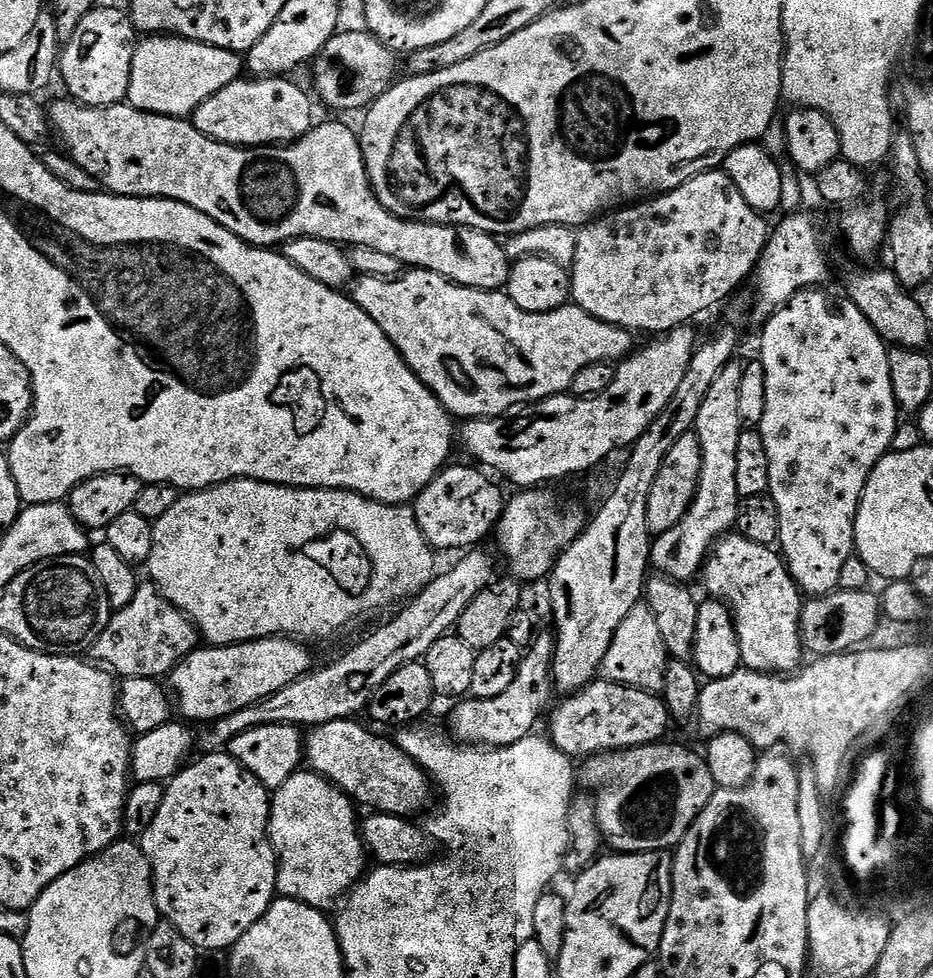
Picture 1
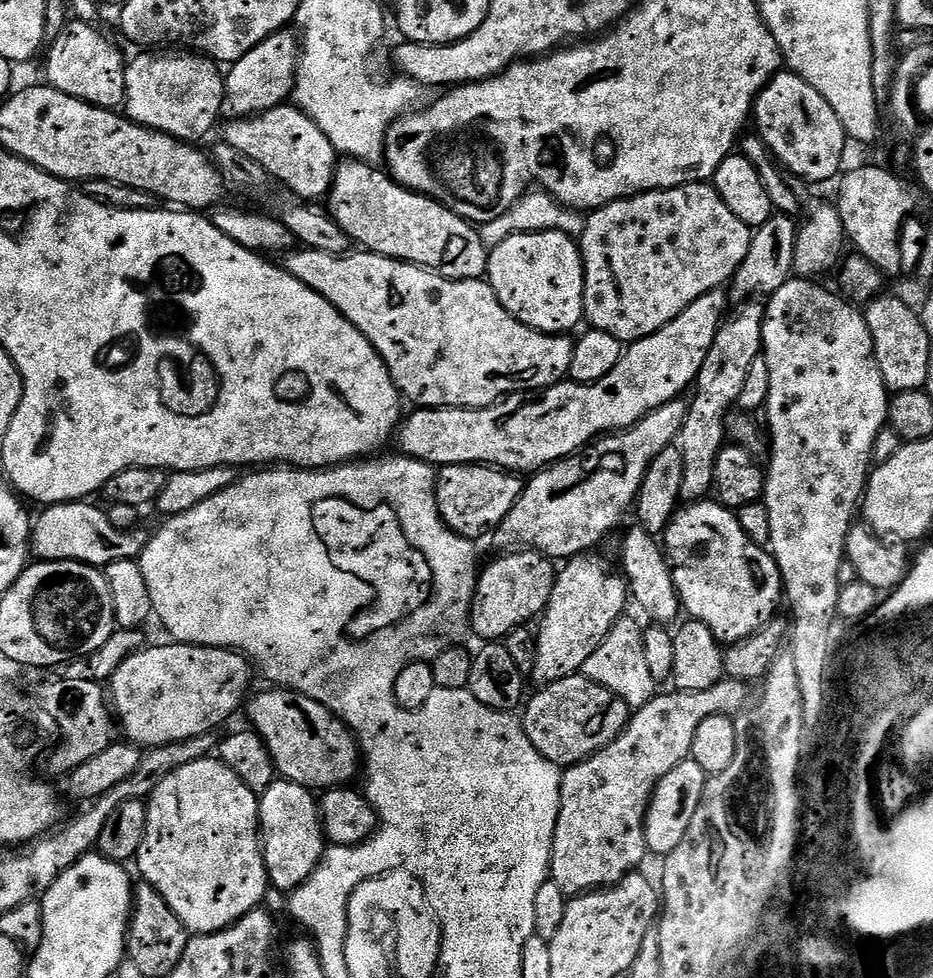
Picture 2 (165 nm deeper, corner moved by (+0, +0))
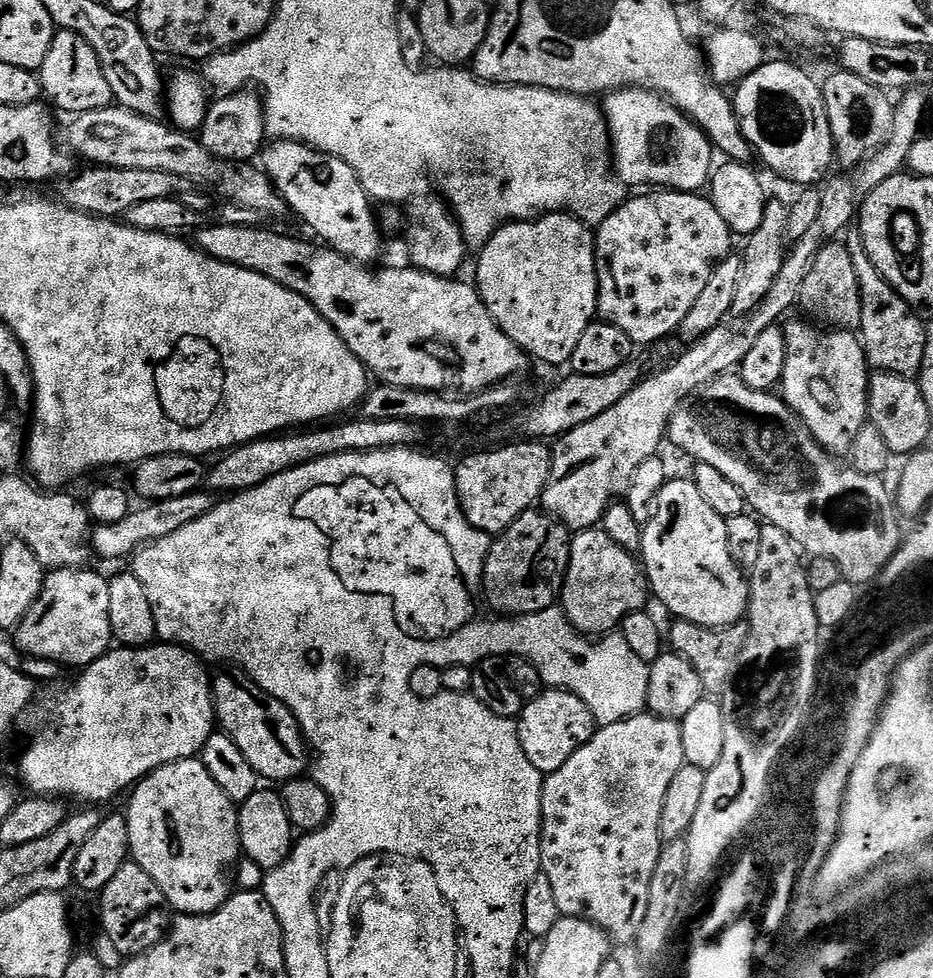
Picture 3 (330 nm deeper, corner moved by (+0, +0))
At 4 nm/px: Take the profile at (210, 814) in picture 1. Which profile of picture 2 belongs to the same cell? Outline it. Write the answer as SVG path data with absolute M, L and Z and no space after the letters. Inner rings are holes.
M205 758L198 762L190 762L190 766L182 766L182 770L174 770L170 778L158 782L158 790L154 790L154 794L148 797L146 803L148 806L146 834L142 838L140 853L136 855L134 864L135 867L140 867L140 872L144 875L141 876L143 883L154 886L154 890L158 890L162 898L166 898L166 906L170 906L170 910L178 914L178 918L187 926L189 933L205 936L211 932L220 932L265 903L270 892L270 885L260 834L260 802L257 793L252 792L250 786L246 786L246 782L242 782L242 778L238 778L238 774L230 770L230 766L226 766L219 758Z

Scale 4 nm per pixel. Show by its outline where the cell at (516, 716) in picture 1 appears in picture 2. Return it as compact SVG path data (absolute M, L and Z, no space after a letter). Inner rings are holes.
M596 555L574 556L559 569L550 602L536 632L538 662L530 676L537 680L537 685L553 684L577 675L590 654L602 646L612 625L625 615L624 607L630 604L627 579L619 571L612 572L611 566Z

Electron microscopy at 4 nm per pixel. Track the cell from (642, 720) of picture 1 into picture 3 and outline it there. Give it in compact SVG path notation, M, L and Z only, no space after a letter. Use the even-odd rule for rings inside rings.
M545 687L533 700L527 701L518 717L518 731L522 750L526 750L526 758L534 765L534 770L557 772L590 738L595 734L598 725L594 714L590 714L590 706L578 698L578 694L568 692L565 688Z

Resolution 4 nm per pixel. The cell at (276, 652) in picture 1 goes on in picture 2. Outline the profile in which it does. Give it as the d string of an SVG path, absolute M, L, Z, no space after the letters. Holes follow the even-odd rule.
M167 643L160 644L157 648L141 648L126 658L122 666L118 666L110 681L110 704L119 727L123 735L124 732L128 735L125 737L131 743L144 750L166 746L170 742L182 742L186 738L209 735L216 730L212 728L218 727L223 720L230 719L239 708L241 711L249 695L248 687L252 684L253 665L241 652L234 652L231 648L204 648L201 644Z

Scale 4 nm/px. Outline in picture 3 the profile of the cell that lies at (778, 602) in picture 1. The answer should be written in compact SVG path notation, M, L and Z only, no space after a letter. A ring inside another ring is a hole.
M670 478L664 483L656 496L650 518L642 525L638 556L651 595L655 599L657 596L664 603L665 610L673 612L676 620L694 622L707 628L728 628L745 619L748 610L748 576L730 554L730 546L726 542L726 520L707 504L691 478Z

